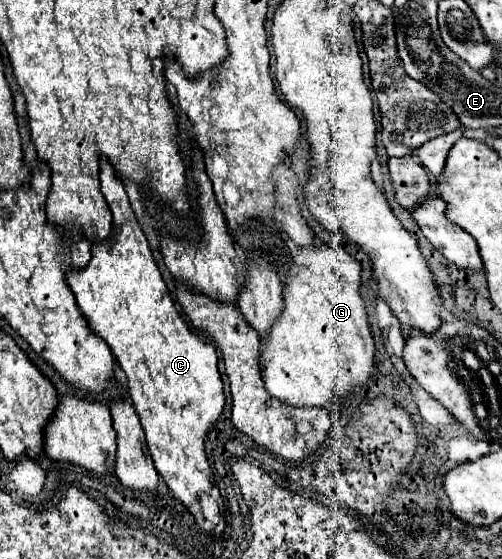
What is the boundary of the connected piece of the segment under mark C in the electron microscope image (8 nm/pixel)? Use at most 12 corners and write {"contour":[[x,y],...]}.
{"contour":[[106,156],[112,234],[68,286],[198,526],[216,350],[178,314]]}

